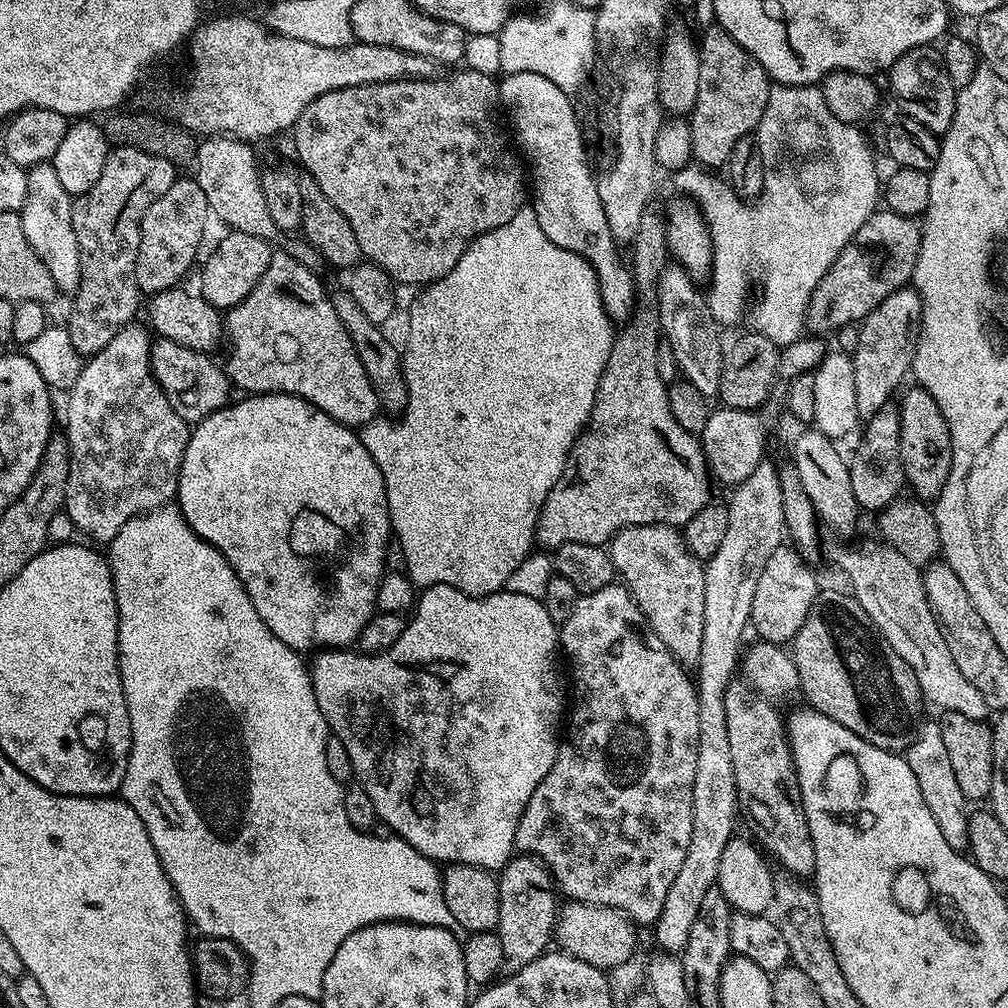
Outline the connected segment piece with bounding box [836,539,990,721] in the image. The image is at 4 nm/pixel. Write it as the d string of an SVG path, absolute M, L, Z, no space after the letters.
M875 539L860 544L857 548L840 548L836 552L836 564L852 583L851 595L870 614L878 630L888 639L890 646L908 663L918 678L920 694L929 705L940 712L962 714L966 718L987 721L990 709L978 689L966 682L962 670L958 670L946 646L946 638L940 629L936 615L930 610L926 598L924 577L921 569L910 558L902 558L898 550Z

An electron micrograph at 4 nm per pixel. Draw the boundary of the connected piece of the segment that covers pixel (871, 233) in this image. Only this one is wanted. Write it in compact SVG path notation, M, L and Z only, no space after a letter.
M878 210L874 214L870 214L870 218L866 218L866 222L862 222L862 230L858 230L858 234L846 245L842 254L838 254L836 264L830 266L830 270L824 275L822 282L818 282L818 286L810 298L807 327L811 331L812 328L816 331L813 333L824 334L820 332L829 331L828 333L831 333L847 324L863 322L886 297L905 287L911 281L914 266L918 262L918 250L923 233L921 221L915 216L903 216L887 210Z

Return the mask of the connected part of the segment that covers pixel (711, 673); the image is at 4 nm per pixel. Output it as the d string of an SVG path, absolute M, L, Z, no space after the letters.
M762 462L746 482L731 489L732 500L727 501L730 523L722 546L704 564L706 578L706 610L702 630L702 654L698 665L698 767L694 770L694 826L690 830L690 850L686 850L686 862L678 870L662 914L655 922L657 949L669 954L684 951L686 938L694 918L698 918L698 905L706 890L716 887L718 862L726 842L730 842L738 820L738 801L734 782L734 761L730 758L730 737L726 735L726 690L733 683L732 671L737 671L742 656L740 635L749 627L754 606L754 589L770 554L785 543L784 526L784 484L769 462Z

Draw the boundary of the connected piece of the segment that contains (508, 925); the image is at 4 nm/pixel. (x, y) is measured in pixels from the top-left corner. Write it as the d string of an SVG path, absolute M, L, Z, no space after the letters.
M513 855L498 872L498 922L494 929L502 942L501 973L513 976L549 951L556 931L558 889L548 871L535 856Z

